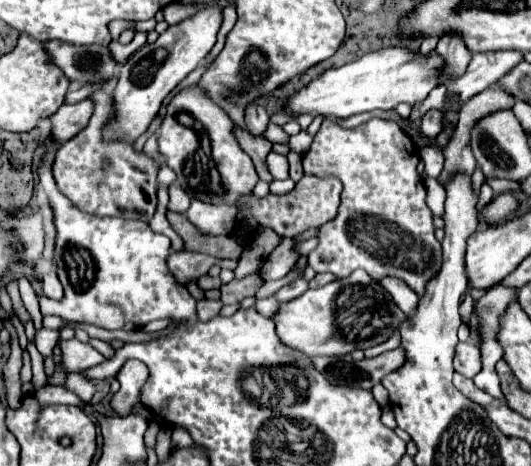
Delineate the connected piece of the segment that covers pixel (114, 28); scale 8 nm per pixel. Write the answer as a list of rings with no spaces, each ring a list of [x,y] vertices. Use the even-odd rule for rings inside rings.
[[[114,20],[114,22],[110,22],[110,34],[116,40],[124,30],[134,30],[134,26],[136,24],[132,20]]]

